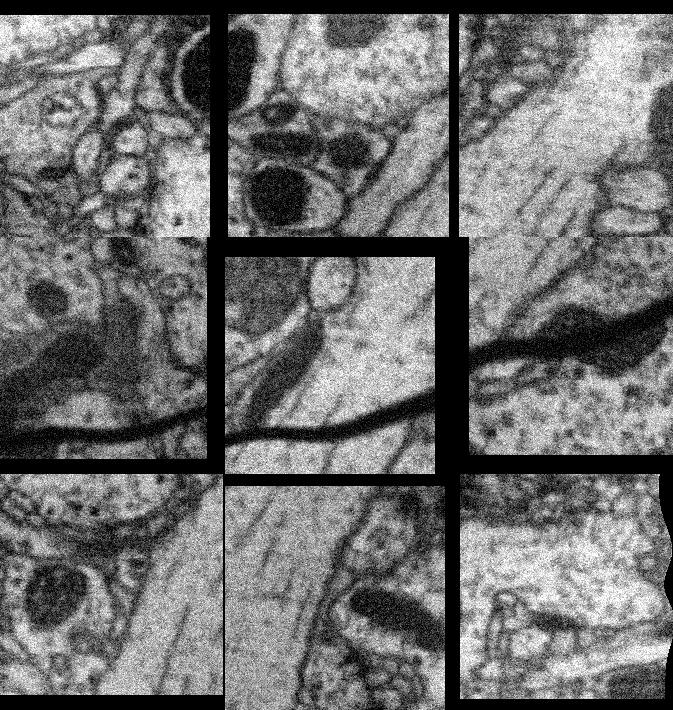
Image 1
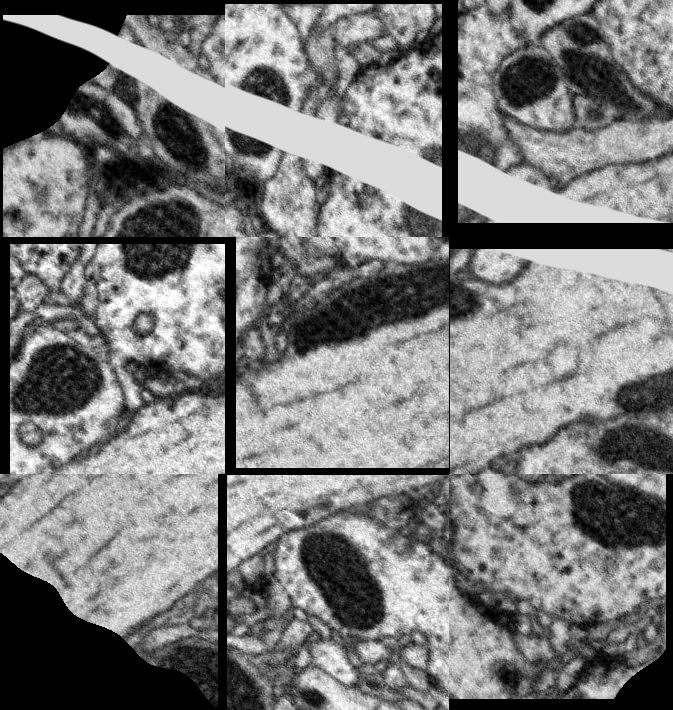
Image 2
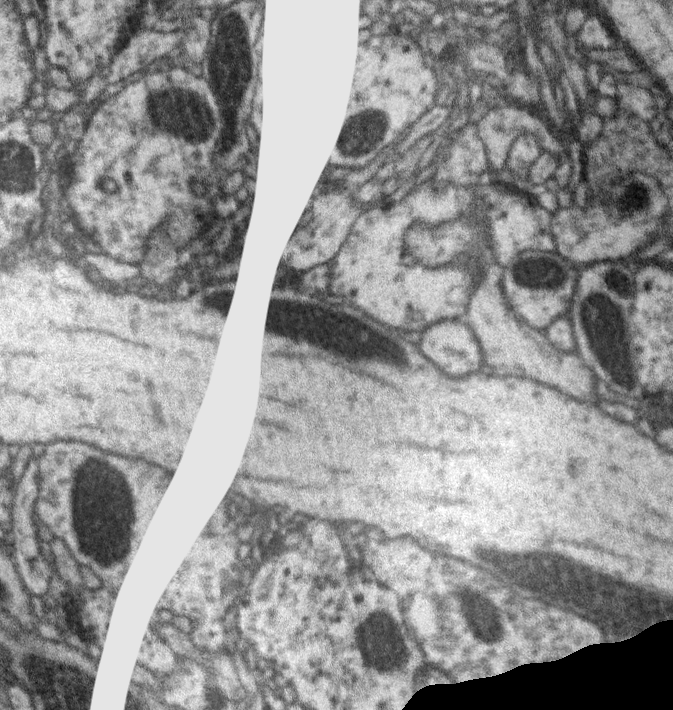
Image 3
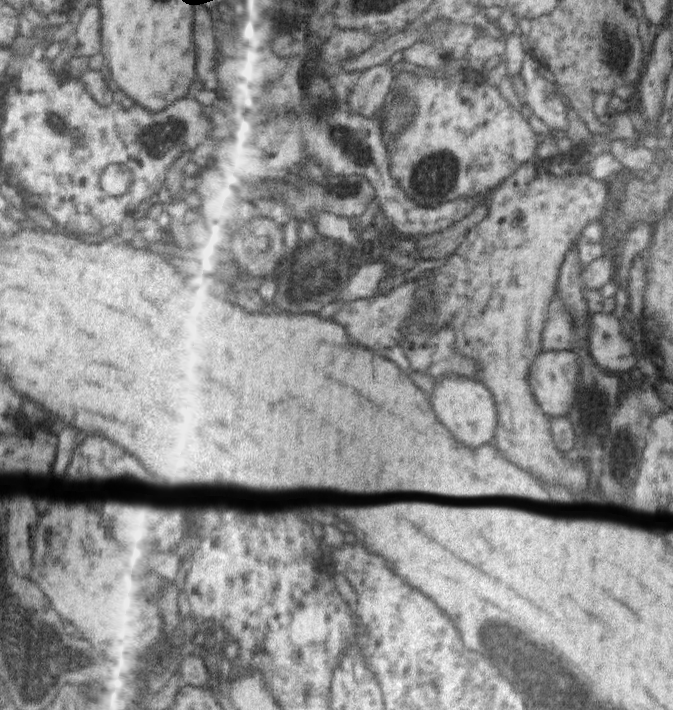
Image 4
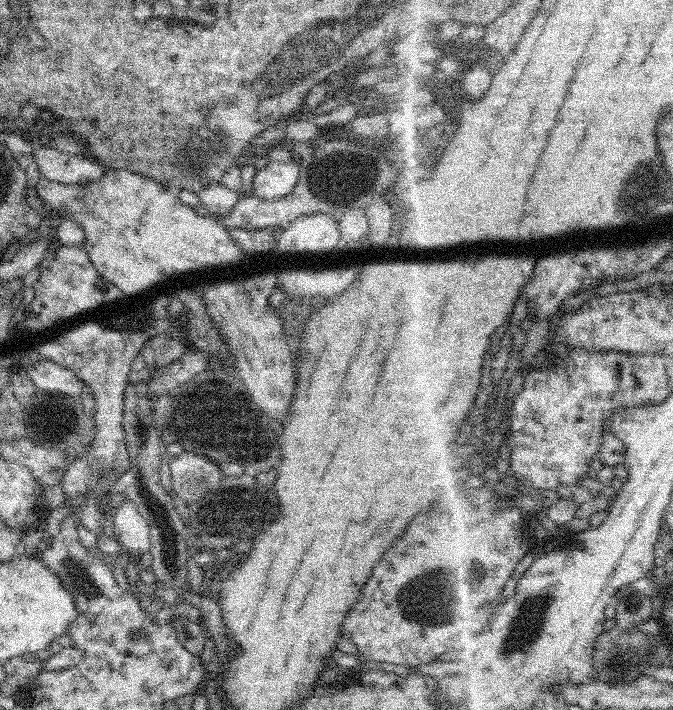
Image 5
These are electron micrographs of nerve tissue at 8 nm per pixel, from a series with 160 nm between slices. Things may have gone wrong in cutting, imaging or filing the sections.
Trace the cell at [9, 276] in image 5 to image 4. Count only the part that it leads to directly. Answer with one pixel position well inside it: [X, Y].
[551, 111]

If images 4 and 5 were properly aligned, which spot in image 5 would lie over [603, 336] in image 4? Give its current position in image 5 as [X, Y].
[267, 173]

